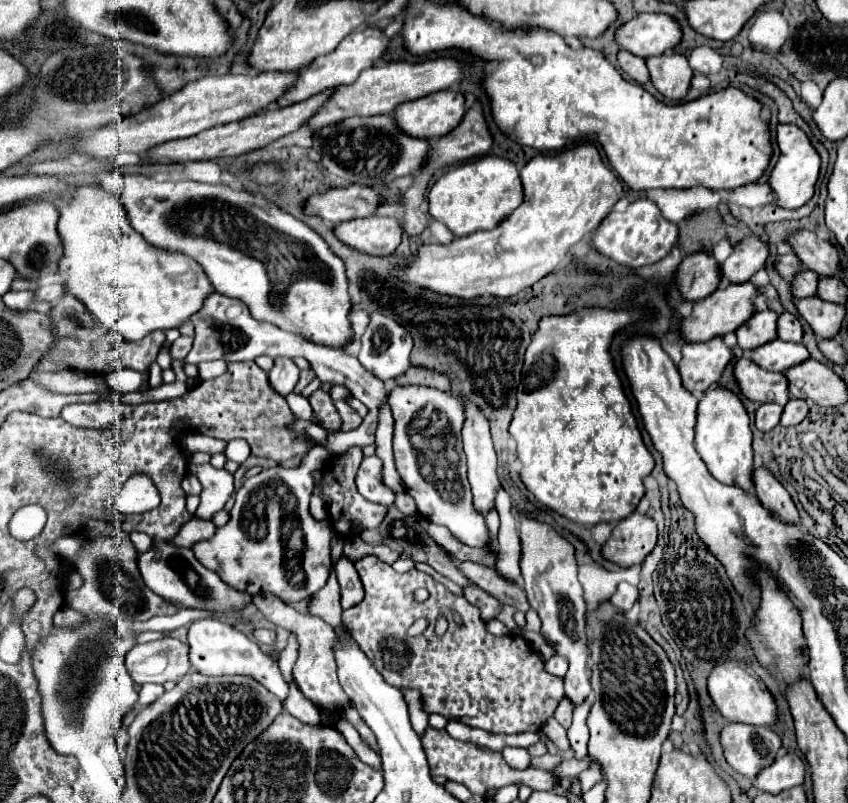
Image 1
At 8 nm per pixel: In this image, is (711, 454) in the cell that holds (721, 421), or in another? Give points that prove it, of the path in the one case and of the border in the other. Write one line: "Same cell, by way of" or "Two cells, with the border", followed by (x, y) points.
Same cell, by way of (712, 438)

